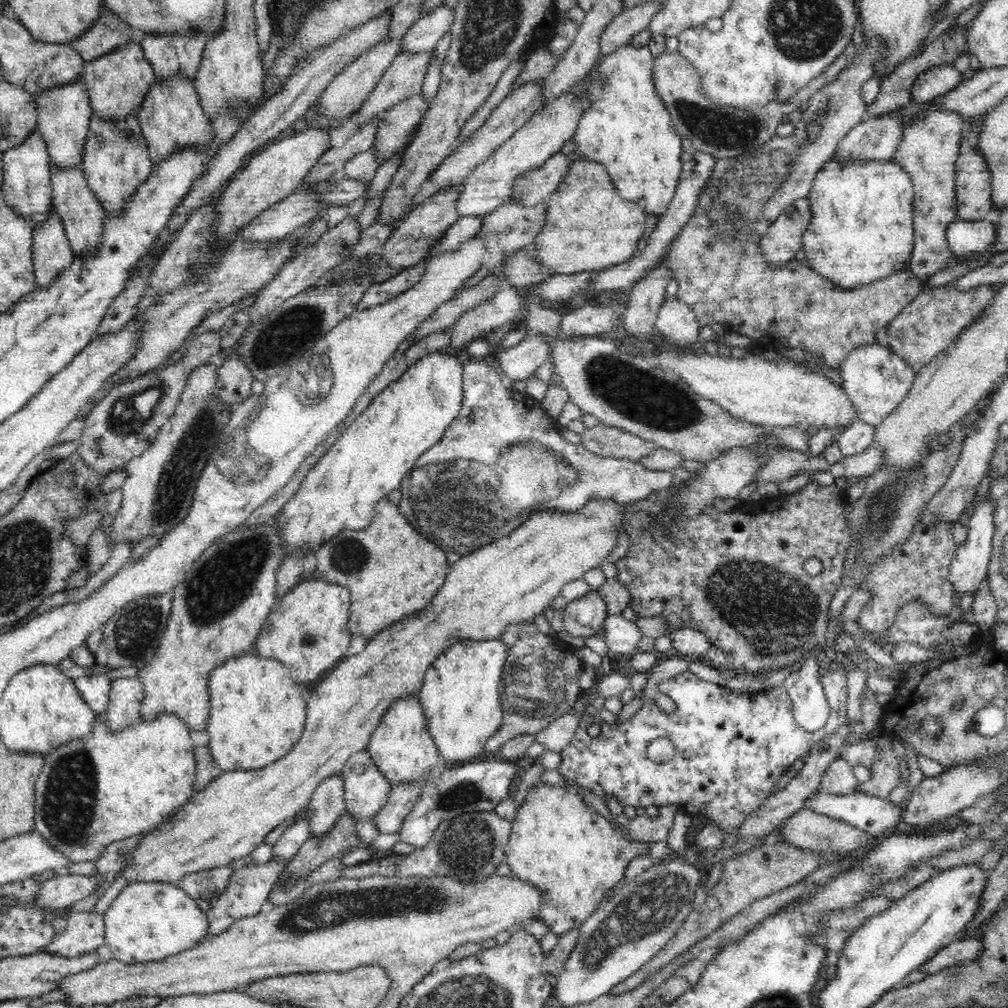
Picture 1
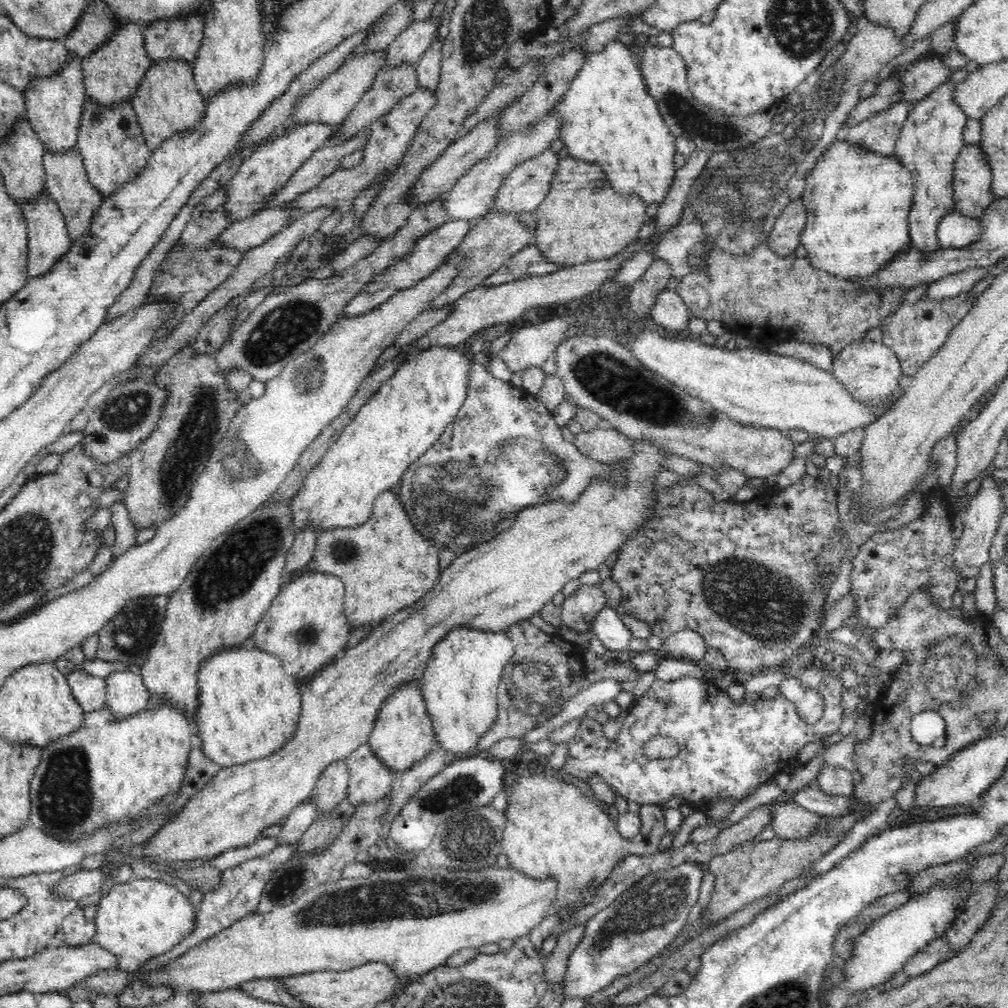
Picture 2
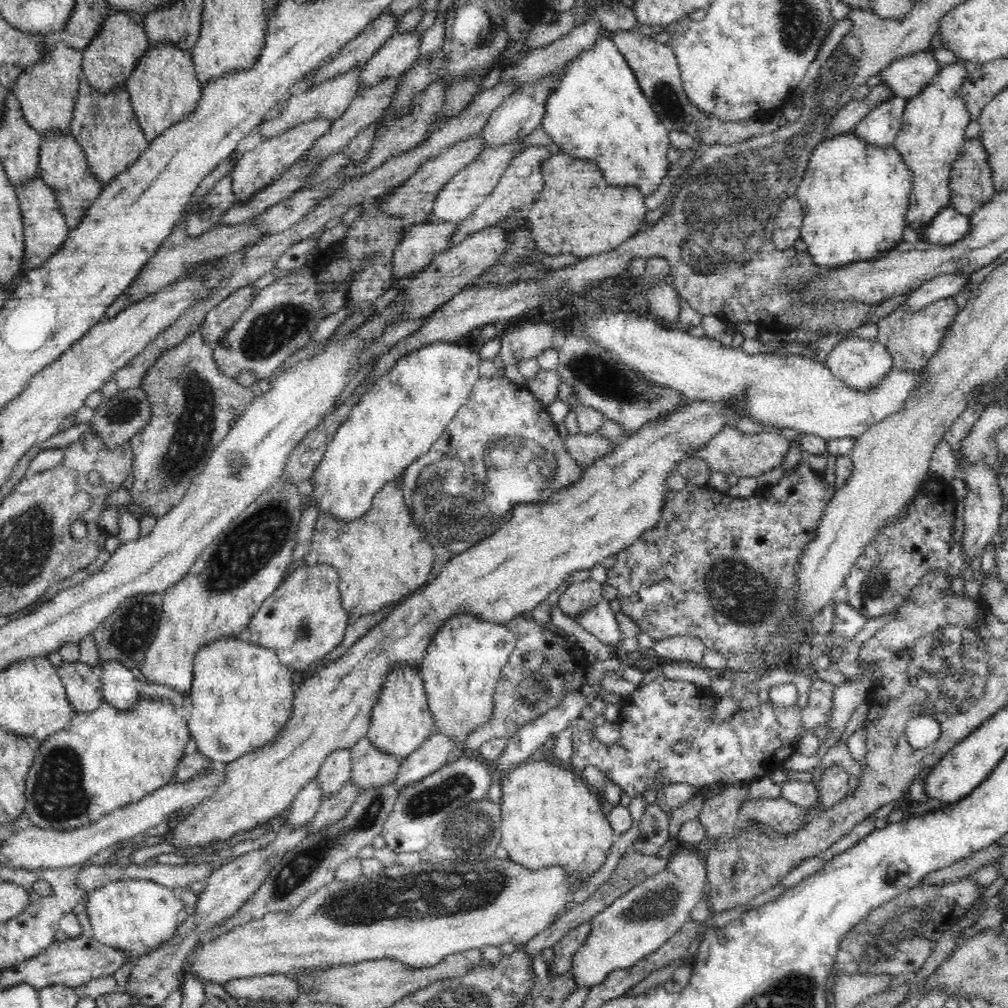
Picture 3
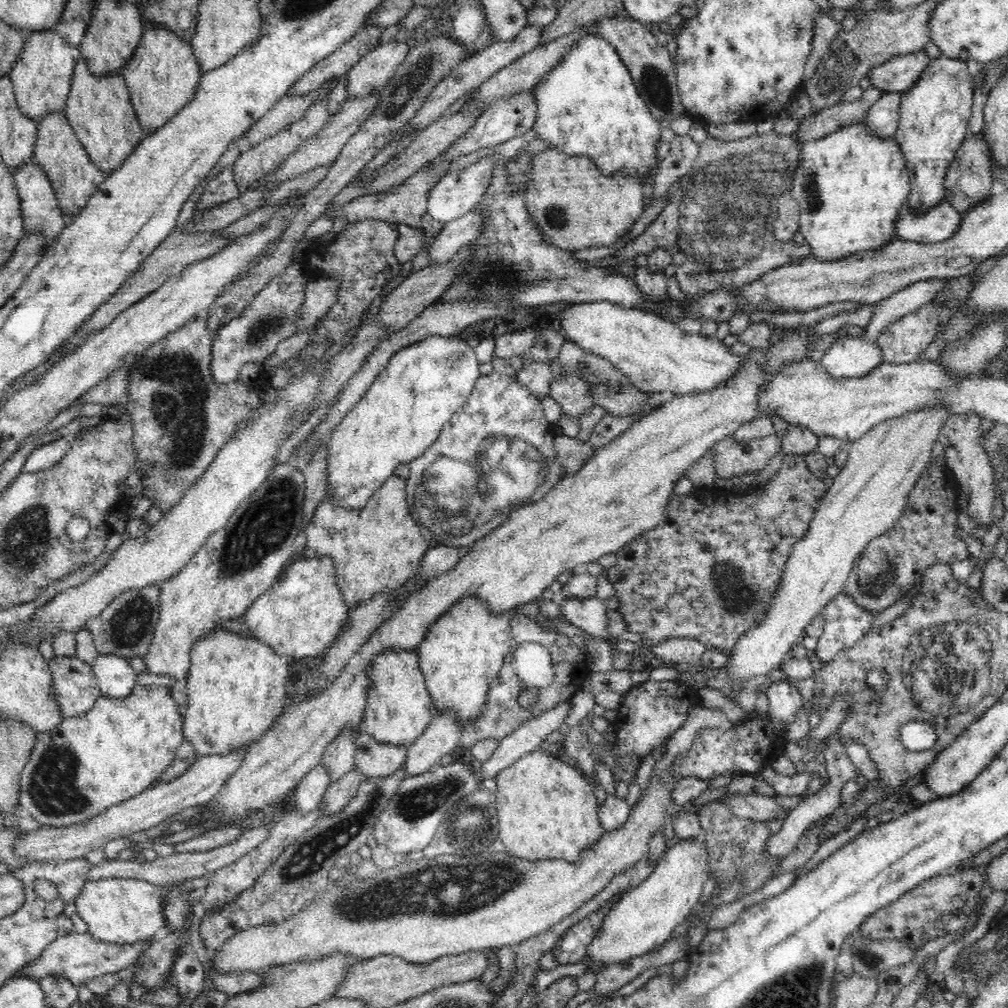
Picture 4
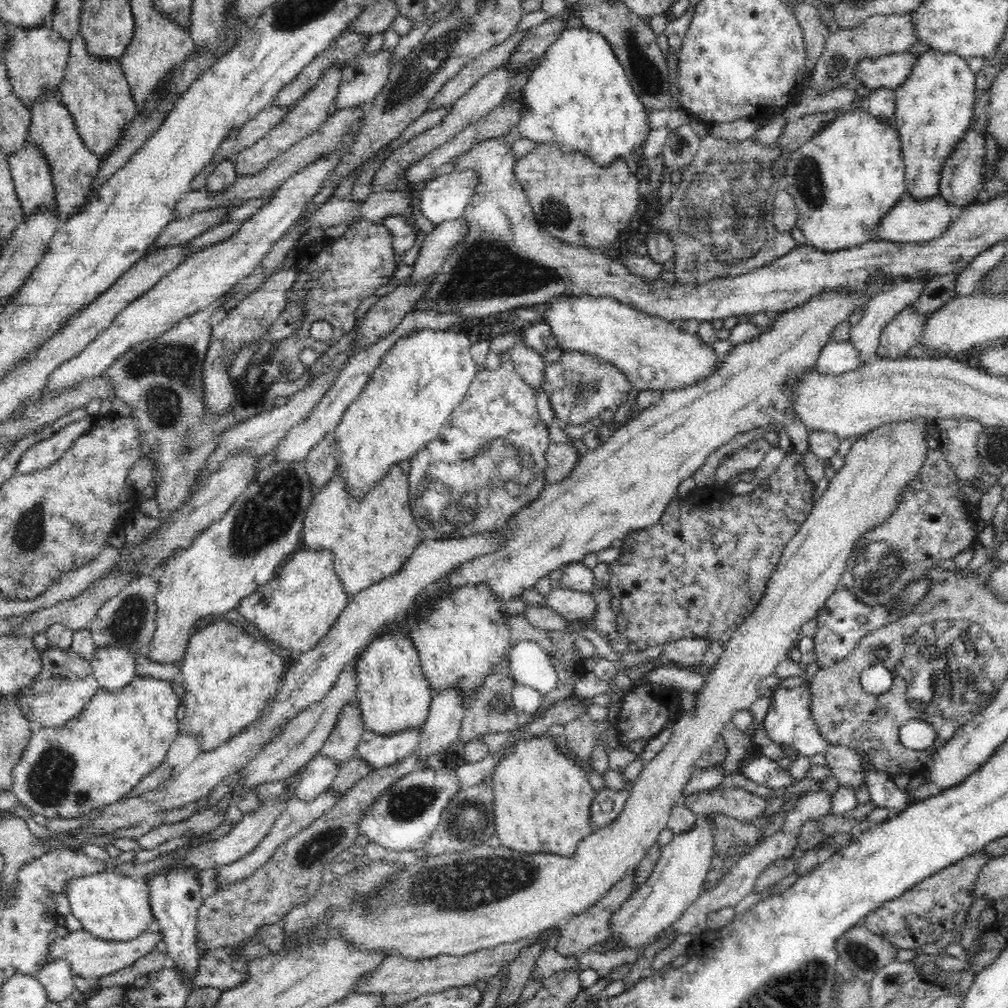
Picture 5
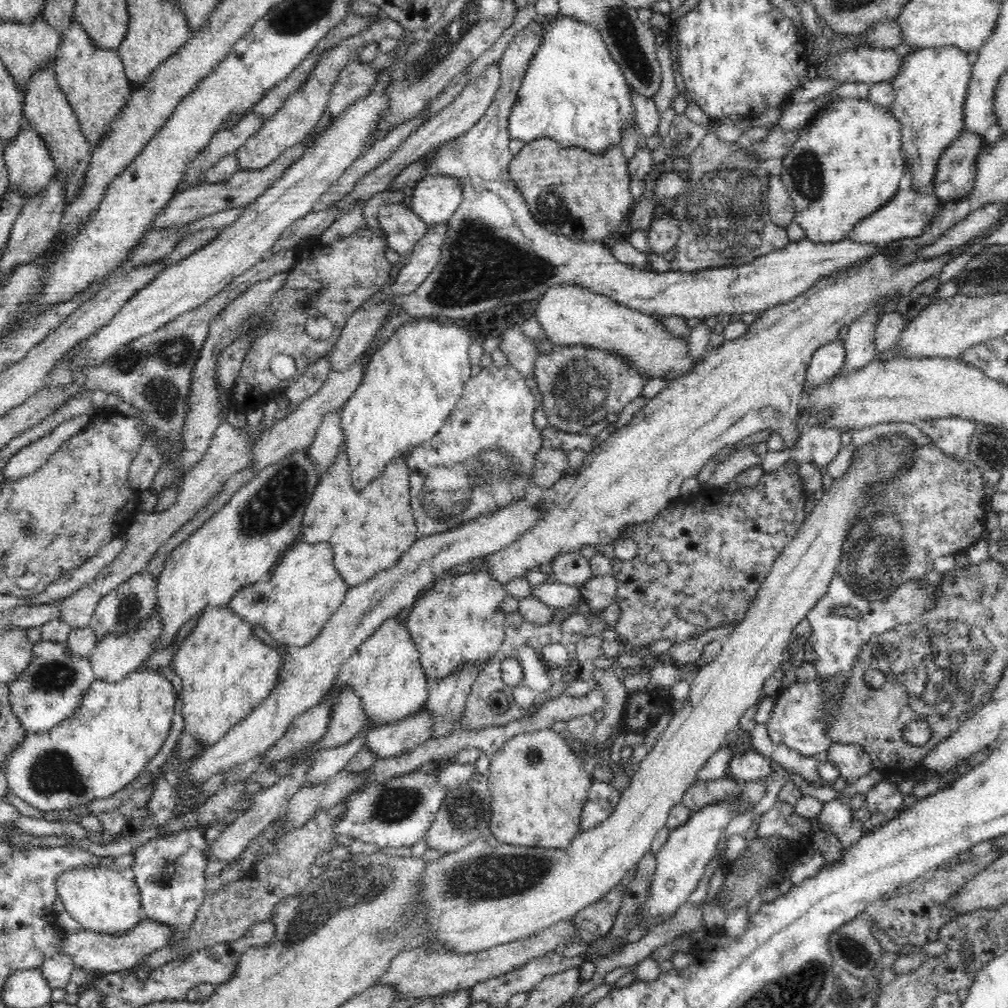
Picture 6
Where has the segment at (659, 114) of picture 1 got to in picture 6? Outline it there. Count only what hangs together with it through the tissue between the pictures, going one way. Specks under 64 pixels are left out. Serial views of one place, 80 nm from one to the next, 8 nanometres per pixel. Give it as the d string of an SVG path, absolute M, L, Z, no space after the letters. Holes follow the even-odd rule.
M565 15L556 16L550 24L546 22L542 29L544 40L526 68L517 101L512 105L508 117L510 139L528 143L550 138L563 148L578 146L596 154L608 150L610 146L621 146L623 128L636 126L637 122L629 93L630 86L626 83L619 65L612 59L602 37L588 24Z

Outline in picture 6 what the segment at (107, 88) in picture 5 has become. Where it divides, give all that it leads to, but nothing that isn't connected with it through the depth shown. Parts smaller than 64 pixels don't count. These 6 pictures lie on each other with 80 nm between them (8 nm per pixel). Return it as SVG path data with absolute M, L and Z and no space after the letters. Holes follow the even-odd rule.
M74 19L70 28L60 36L55 62L58 85L74 109L90 147L96 148L106 138L113 118L129 102L132 89L122 59L117 51L95 46L84 28Z

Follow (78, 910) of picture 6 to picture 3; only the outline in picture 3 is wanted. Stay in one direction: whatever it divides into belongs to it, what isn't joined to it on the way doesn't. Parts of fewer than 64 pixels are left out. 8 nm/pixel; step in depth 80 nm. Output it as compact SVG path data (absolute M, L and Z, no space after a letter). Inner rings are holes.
M144 879L110 881L86 893L84 899L85 911L91 922L94 937L106 946L113 946L131 954L127 964L113 975L117 983L116 992L126 993L128 979L140 956L144 956L166 940L169 942L182 924L178 924L182 902L174 896L170 888Z

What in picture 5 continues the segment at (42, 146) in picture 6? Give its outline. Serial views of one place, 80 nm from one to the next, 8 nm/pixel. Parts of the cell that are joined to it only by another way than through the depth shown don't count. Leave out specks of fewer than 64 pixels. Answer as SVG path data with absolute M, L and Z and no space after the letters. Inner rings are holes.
M29 142L7 161L24 215L42 207L56 211L56 189L50 165L39 147Z

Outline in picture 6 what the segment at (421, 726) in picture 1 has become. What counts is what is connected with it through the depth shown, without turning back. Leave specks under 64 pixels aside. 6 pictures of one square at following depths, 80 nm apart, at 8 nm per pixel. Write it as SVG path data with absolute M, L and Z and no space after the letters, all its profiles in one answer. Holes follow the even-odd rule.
M397 617L390 618L342 664L335 682L323 695L323 699L326 697L331 699L340 686L350 685L358 693L358 698L362 701L364 713L366 713L366 718L370 719L372 728L413 715L426 707L429 695L427 676L423 671L419 656L420 653L408 631L406 622L402 622Z

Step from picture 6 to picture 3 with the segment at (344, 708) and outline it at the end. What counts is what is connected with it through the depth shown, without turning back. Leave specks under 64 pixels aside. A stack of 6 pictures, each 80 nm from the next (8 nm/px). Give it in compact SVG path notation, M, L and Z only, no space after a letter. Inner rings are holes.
M350 747L336 749L328 754L328 758L324 760L316 778L318 787L322 789L322 799L335 795L344 786L344 783L351 778L353 763L350 752L352 752Z

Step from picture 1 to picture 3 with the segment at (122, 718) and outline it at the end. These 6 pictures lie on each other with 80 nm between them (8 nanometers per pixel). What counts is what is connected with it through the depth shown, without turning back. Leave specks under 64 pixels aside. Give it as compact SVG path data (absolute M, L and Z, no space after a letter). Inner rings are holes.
M116 658L99 660L96 672L101 680L103 698L114 707L125 711L132 708L138 699L168 698L180 710L184 695L168 684L142 683L134 677L131 669L122 665Z

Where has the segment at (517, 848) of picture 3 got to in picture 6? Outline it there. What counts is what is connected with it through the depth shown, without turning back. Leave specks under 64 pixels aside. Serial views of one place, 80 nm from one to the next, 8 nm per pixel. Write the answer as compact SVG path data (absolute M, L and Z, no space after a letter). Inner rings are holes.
M552 727L517 734L507 740L495 755L487 777L492 799L489 834L500 843L509 845L566 850L572 839L582 832L579 829L580 815L592 783L581 758Z

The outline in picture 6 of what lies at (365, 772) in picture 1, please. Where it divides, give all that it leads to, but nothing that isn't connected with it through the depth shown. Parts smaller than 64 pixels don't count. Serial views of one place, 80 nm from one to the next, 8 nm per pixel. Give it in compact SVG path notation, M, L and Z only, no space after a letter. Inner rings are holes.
M426 707L413 715L401 718L393 723L386 723L372 728L364 736L364 747L372 749L377 758L392 758L411 751L416 746L424 744L432 734L432 713Z

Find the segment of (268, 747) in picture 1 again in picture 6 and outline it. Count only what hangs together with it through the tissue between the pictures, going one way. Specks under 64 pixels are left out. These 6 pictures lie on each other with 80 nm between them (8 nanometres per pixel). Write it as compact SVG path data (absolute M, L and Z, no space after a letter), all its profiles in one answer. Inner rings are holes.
M206 608L200 614L196 626L180 644L172 657L172 668L182 680L182 710L185 730L201 746L212 746L220 740L235 724L238 724L253 708L268 698L279 679L282 666L280 654L274 647L262 642L253 632L254 626L237 616L229 608Z

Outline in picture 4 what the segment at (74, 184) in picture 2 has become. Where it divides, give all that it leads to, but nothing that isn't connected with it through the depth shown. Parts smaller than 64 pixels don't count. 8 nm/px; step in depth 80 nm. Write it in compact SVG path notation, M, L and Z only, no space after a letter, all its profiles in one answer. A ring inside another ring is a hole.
M62 111L48 113L36 123L38 138L36 138L33 160L42 167L48 180L52 183L63 219L67 225L74 220L75 216L80 214L106 176L90 160L80 140L75 136L74 129L68 123L65 113Z

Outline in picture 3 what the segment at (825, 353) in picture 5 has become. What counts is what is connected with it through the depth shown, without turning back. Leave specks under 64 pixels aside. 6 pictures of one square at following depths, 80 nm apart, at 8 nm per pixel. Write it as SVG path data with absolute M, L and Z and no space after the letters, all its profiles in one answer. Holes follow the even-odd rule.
M876 338L842 339L827 355L825 365L854 391L874 388L894 368L887 348Z

